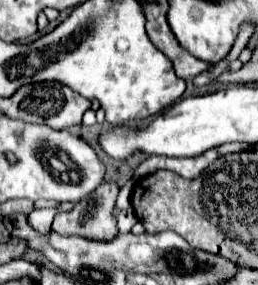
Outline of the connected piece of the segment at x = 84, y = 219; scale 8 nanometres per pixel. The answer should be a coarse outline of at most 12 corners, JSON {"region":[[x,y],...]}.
{"region":[[118,185],[58,213],[52,231],[112,239]]}

